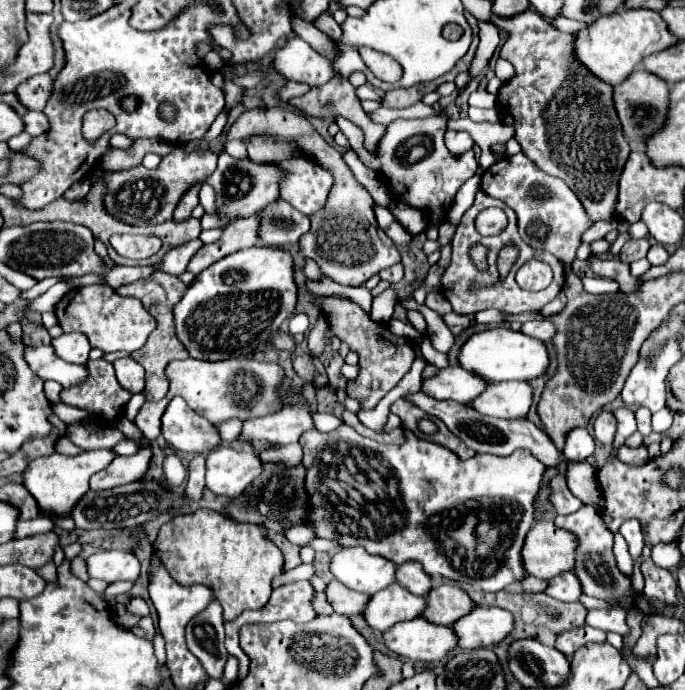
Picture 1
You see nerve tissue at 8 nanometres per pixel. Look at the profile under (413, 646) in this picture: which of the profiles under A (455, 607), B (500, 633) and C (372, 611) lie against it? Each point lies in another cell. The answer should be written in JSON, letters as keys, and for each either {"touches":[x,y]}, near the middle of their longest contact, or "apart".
{"A":{"touches":[434,622]},"B":{"touches":[456,636]},"C":{"touches":[402,621]}}

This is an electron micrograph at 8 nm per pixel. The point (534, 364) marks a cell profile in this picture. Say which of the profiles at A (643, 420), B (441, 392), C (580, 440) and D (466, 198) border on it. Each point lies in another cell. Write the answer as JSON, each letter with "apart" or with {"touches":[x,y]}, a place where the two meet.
{"A":"apart","B":{"touches":[474,373]},"C":"apart","D":"apart"}

